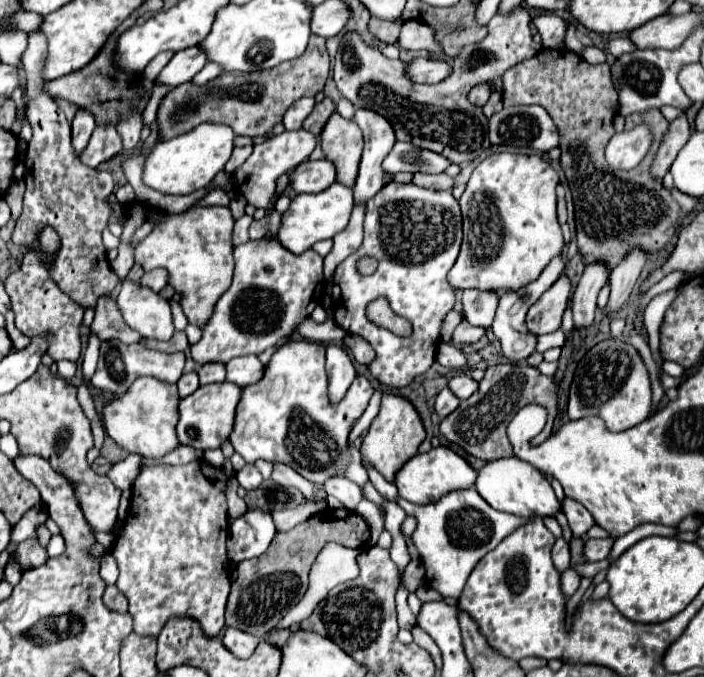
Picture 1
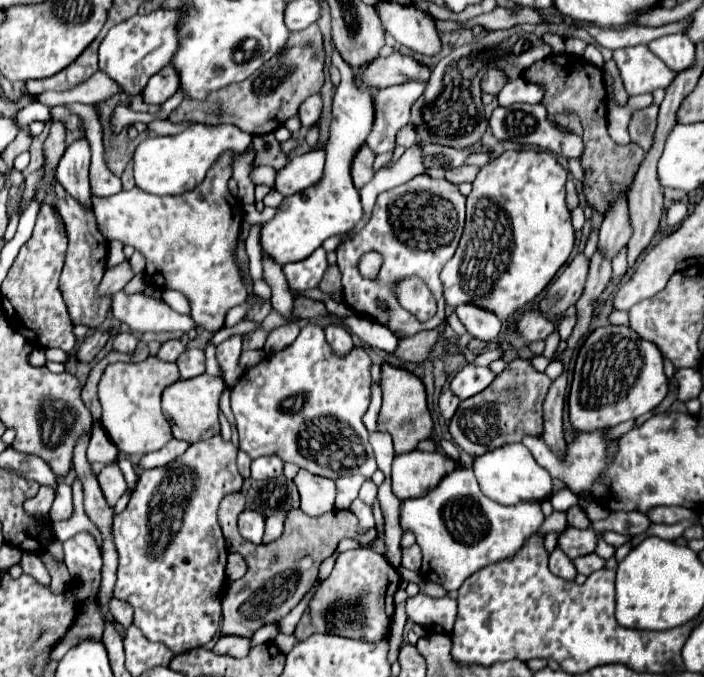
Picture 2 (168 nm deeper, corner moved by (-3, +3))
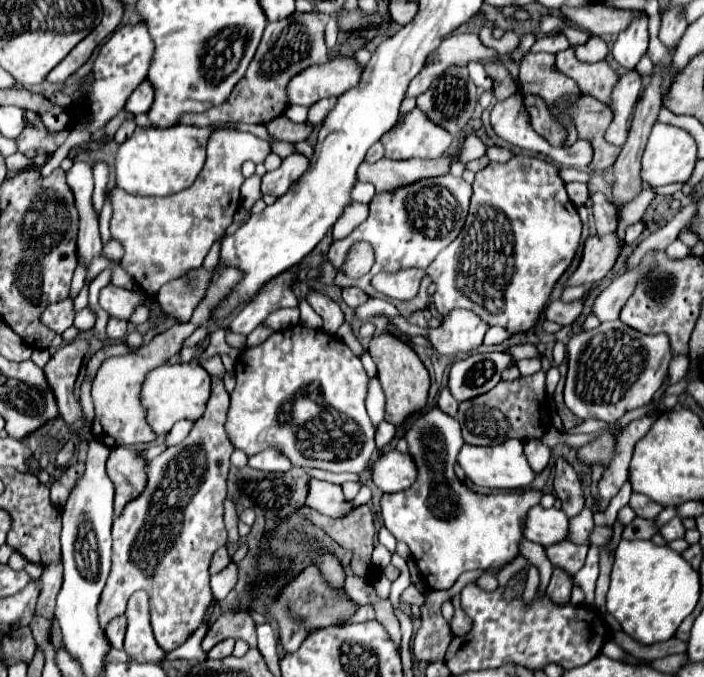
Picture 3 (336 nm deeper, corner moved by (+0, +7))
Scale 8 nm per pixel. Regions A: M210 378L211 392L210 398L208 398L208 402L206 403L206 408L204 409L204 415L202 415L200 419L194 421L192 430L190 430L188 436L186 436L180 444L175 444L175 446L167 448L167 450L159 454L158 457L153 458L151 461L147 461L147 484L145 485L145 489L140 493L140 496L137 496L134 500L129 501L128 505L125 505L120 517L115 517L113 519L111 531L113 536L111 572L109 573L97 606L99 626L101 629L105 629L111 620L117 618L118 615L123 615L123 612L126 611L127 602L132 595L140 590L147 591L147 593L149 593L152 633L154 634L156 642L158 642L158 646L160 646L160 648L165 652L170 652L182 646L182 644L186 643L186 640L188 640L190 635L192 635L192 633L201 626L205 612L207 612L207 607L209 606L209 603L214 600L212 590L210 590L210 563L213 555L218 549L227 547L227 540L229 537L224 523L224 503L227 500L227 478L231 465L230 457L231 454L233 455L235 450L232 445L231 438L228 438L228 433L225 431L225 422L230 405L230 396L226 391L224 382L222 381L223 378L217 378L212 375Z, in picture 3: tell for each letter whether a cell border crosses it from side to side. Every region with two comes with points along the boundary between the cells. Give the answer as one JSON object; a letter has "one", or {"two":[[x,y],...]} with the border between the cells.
{"A":"one"}

